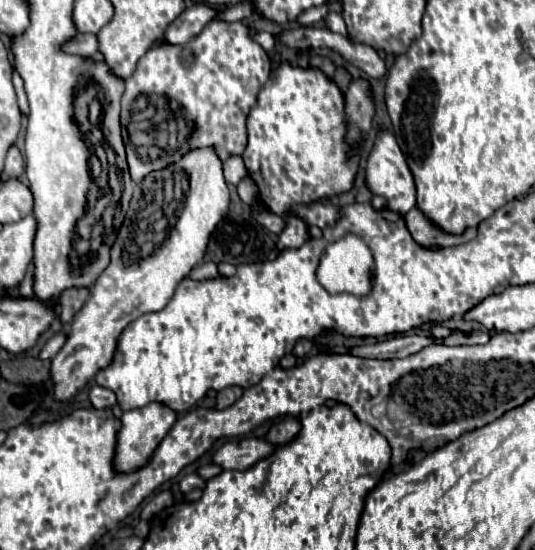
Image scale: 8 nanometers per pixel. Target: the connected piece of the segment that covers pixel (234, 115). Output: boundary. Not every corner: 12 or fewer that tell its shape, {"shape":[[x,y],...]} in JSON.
{"shape":[[241,21],[155,45],[121,99],[133,181],[247,147],[271,61]]}

